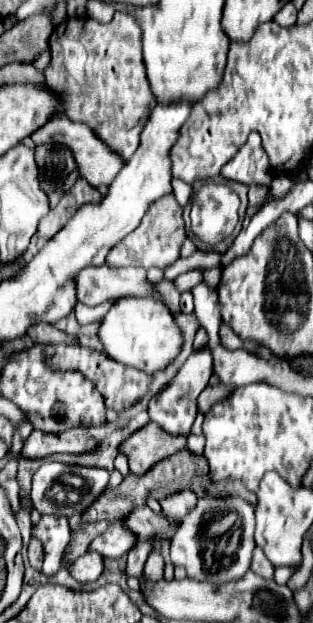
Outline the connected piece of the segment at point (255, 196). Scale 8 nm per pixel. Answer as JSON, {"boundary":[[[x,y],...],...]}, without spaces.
{"boundary":[[[249,185],[249,205],[251,207],[257,207],[263,199],[265,199],[265,195],[267,195],[267,187],[259,187],[259,185]]]}

